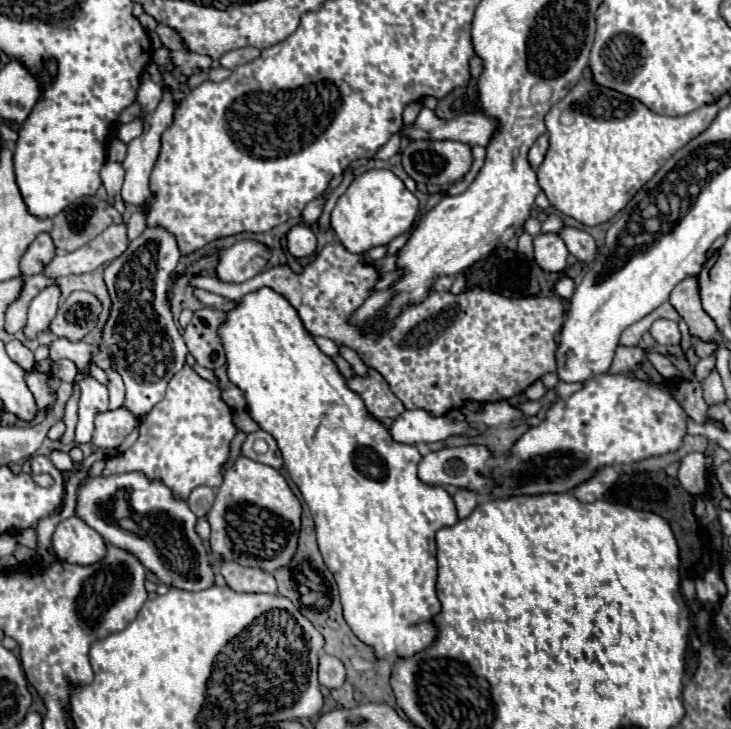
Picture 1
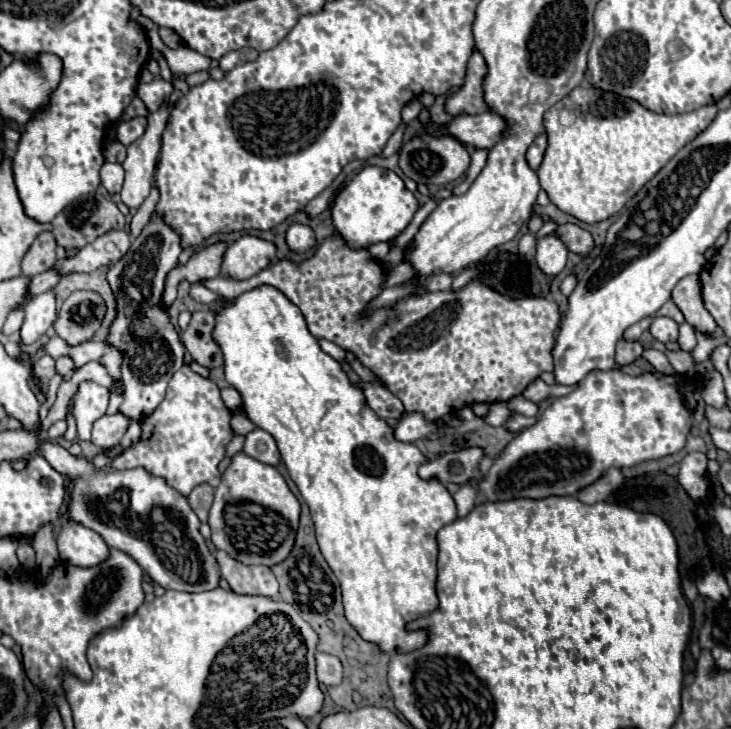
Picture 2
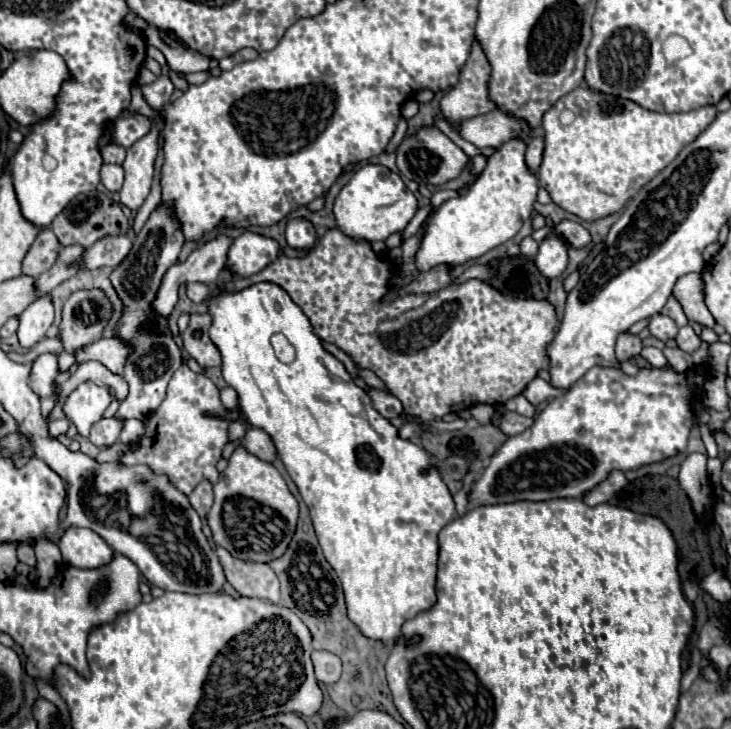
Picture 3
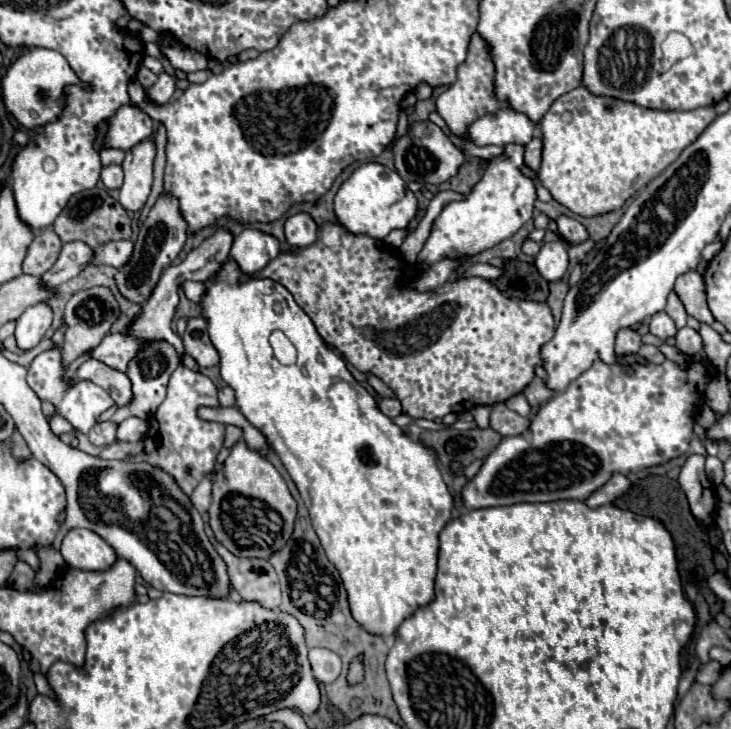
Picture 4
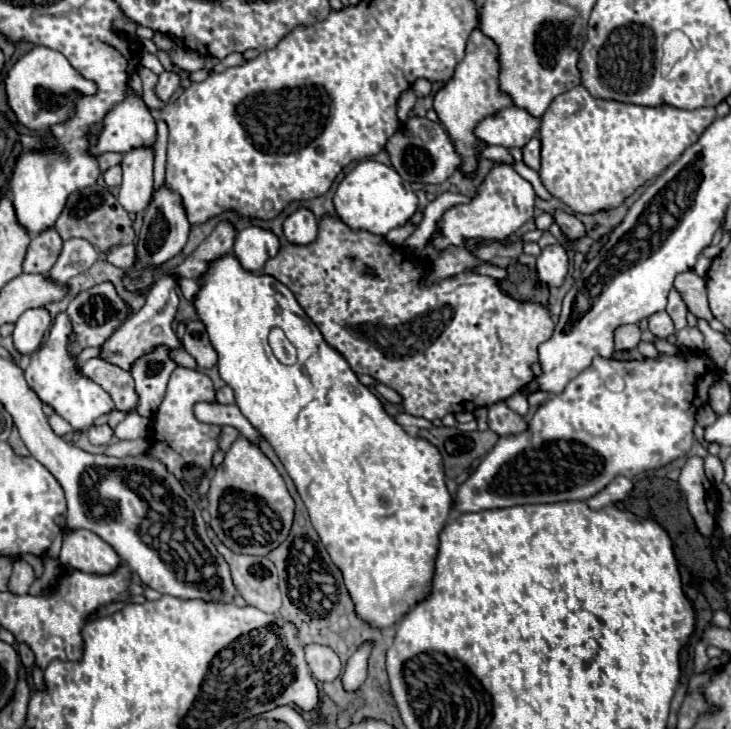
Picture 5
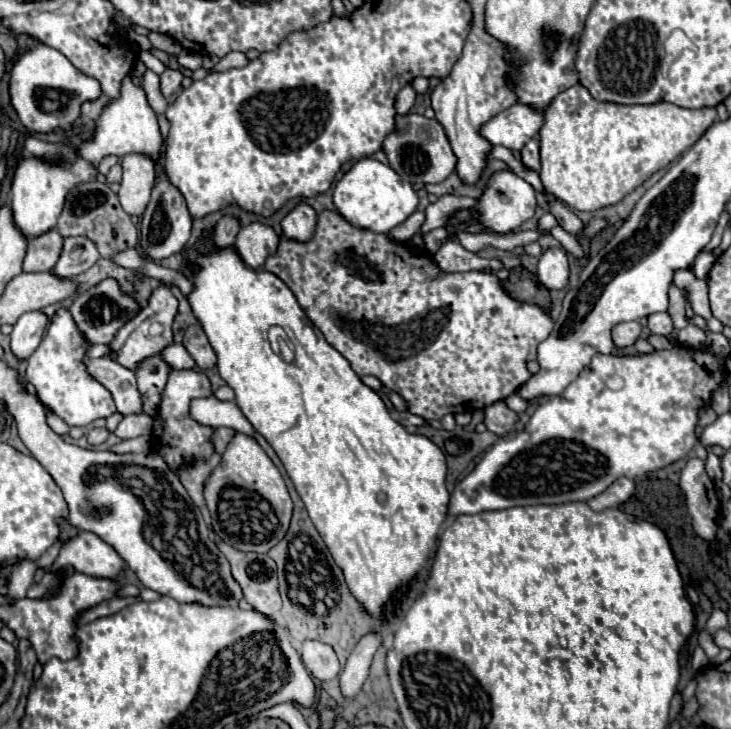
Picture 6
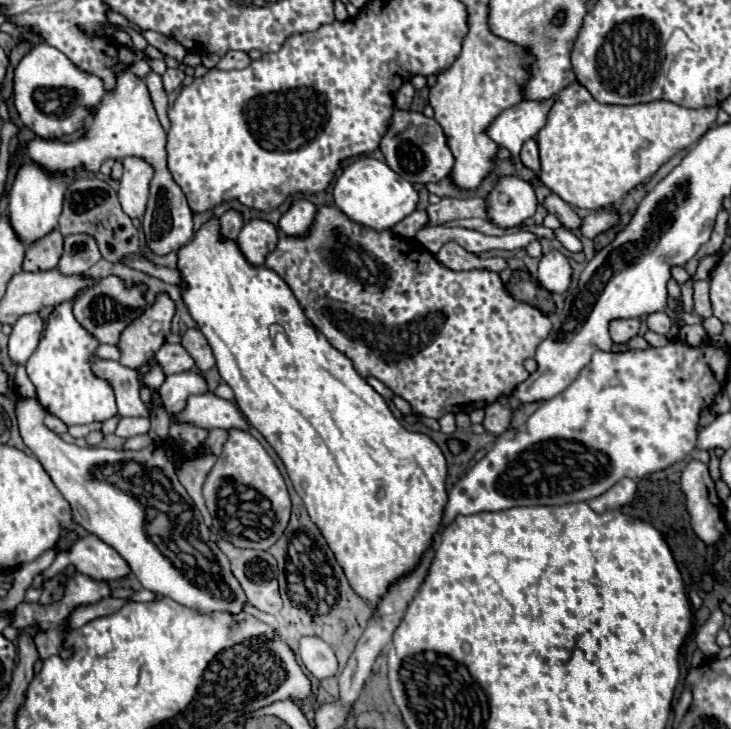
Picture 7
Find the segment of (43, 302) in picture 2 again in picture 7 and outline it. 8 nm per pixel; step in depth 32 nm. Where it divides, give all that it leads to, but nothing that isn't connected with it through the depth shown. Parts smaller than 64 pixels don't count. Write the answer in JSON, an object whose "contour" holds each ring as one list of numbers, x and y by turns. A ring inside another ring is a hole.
{"contour":[[24,314,18,318,18,322,12,326,8,352,10,358,18,364,26,364,26,360,36,350,40,336,44,330,44,318,40,314]]}

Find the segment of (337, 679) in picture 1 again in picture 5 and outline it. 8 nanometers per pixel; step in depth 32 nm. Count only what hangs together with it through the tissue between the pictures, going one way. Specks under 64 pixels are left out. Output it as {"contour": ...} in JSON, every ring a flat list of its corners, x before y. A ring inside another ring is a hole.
{"contour":[[310,644,306,646,306,660,312,676,318,682,332,682,342,674,342,662,328,646]]}

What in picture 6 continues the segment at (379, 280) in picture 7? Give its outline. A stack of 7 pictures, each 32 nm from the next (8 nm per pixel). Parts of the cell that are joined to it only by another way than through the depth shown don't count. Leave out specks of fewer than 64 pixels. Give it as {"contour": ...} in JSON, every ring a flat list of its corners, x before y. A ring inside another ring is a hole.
{"contour":[[322,212,318,216,318,224,316,224,316,234,312,240,308,242,292,242,292,240,282,240,278,246,278,252,274,256,270,256,264,264,264,270,272,272,274,276,278,276,296,296,298,304,304,308,306,316,316,324,316,328,324,334,326,342,332,344,352,366,354,372,358,372,358,376,376,376,386,388,398,392,408,406,408,412,422,416,426,420,440,420,444,414,448,412,474,412,474,410,482,410,498,400,506,400,510,394,514,394,524,382,530,380,530,370,528,370,528,362,536,360,536,348,542,340,546,340,552,332,552,320,548,316,548,312,544,312,540,306,536,304,528,304,528,302,516,302,502,290,500,280,494,274,486,274,486,272,458,272,458,274,440,274,440,270,436,268,436,264,432,262,430,254,416,246,406,246,406,244,398,244,392,242,386,234,376,234,370,230,362,230,362,228,354,228,350,226,338,212]]}

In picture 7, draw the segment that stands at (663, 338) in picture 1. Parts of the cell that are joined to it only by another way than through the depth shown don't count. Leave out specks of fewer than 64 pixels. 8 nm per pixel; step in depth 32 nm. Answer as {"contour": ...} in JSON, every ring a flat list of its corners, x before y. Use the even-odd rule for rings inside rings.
{"contour":[[654,312,648,316,648,328,656,334,668,334,672,328,672,320,666,312]]}

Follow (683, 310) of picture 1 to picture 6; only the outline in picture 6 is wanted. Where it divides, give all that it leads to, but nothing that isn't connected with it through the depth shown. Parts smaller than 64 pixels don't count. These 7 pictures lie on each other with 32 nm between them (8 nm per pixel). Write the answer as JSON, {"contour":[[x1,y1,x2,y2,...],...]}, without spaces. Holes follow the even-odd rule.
{"contour":[[680,270,674,274,674,284,686,294,686,300,690,302,696,316,702,316,704,320,712,318,710,304,708,304,708,284,706,280,700,280,690,270]]}

